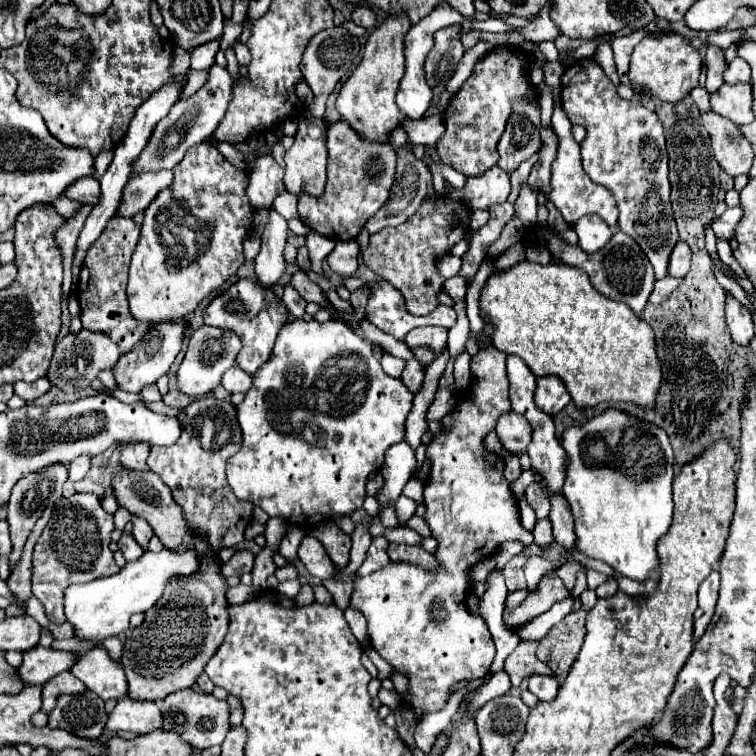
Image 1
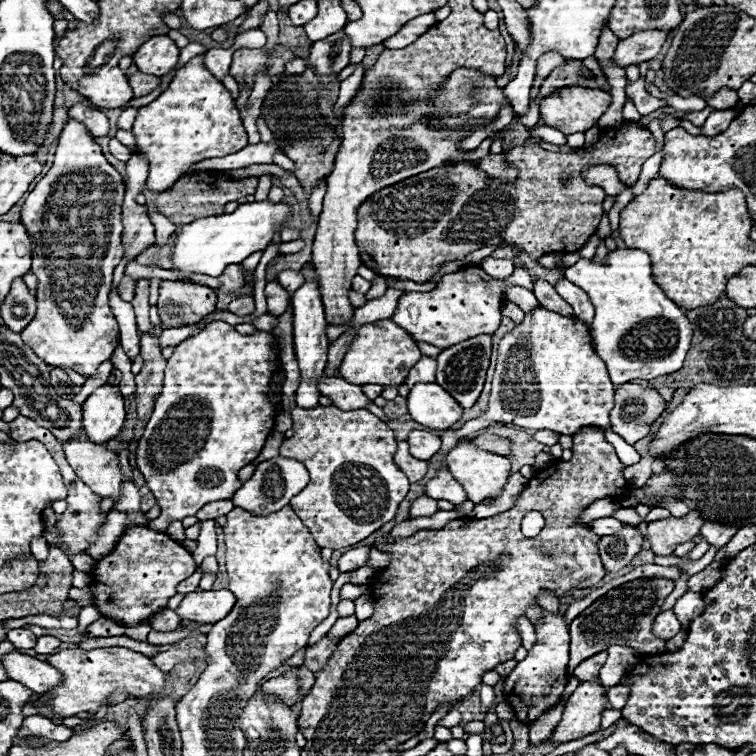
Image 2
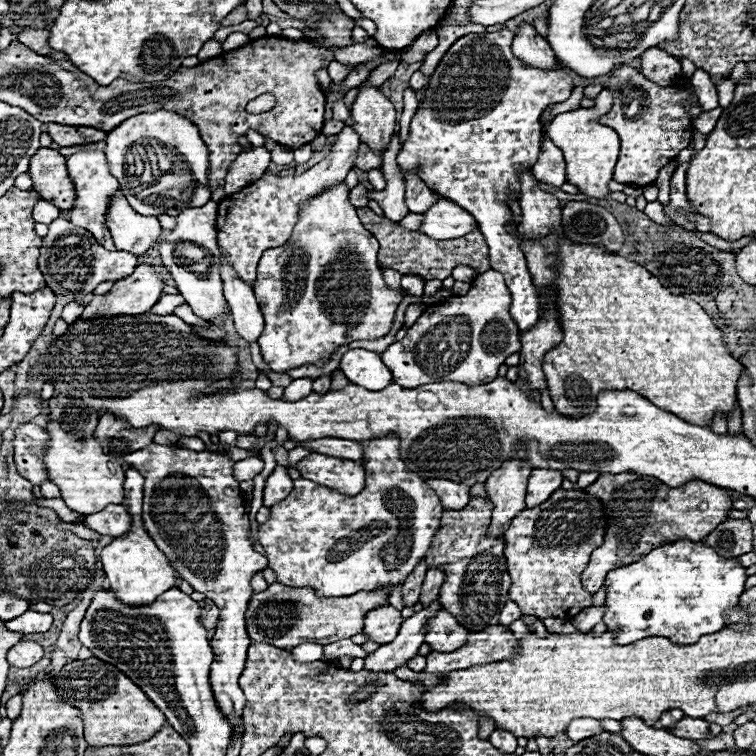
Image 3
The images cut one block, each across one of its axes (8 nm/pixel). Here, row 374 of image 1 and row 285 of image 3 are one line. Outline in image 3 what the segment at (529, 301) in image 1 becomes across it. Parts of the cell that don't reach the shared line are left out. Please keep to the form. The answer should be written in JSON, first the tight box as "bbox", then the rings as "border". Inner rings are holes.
{"bbox":[522,234,744,426],"border":[[[556,234],[542,240],[522,238],[522,250],[538,292],[550,284],[556,288],[556,306],[564,340],[544,356],[542,368],[548,380],[550,398],[560,414],[578,418],[594,412],[600,390],[634,390],[658,408],[700,426],[710,426],[720,412],[726,418],[734,412],[738,406],[736,382],[744,366],[730,354],[722,340],[722,330],[712,324],[712,318],[698,302],[670,294],[652,272],[636,262],[628,262],[596,246],[572,244]],[[556,262],[560,264],[558,272],[552,268]]]}

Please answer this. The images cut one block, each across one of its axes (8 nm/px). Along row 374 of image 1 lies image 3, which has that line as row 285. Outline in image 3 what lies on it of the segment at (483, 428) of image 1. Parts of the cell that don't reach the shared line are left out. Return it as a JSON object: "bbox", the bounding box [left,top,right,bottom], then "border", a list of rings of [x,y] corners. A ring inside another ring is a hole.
{"bbox":[382,270,520,388],"border":[[[488,270],[472,280],[468,294],[430,304],[404,340],[390,344],[382,352],[382,360],[402,388],[416,388],[436,380],[484,384],[494,380],[504,360],[518,350],[520,334],[510,316],[510,290],[500,272]]]}

